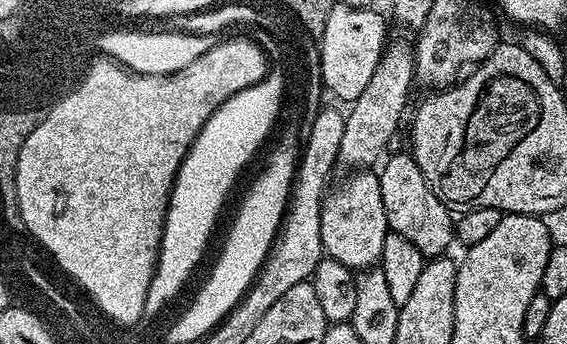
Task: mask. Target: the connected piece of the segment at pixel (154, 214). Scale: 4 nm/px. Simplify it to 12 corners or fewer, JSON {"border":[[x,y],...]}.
{"border":[[268,60],[95,69],[24,150],[26,223],[143,316],[203,117]]}

